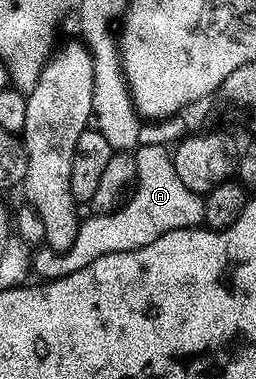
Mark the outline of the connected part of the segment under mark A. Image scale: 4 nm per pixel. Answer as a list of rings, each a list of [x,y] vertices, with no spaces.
[[[141,144],[134,153],[136,159],[136,184],[128,198],[119,209],[112,213],[96,213],[92,217],[85,216],[78,227],[78,235],[74,235],[74,243],[70,243],[68,249],[59,251],[40,247],[32,254],[32,268],[37,278],[47,279],[48,281],[57,281],[59,277],[70,275],[74,271],[82,271],[94,259],[102,255],[110,255],[118,251],[134,251],[154,243],[166,231],[178,231],[179,229],[195,229],[204,225],[204,197],[201,194],[190,191],[182,179],[178,179],[178,171],[174,171],[171,152],[160,145]]]

